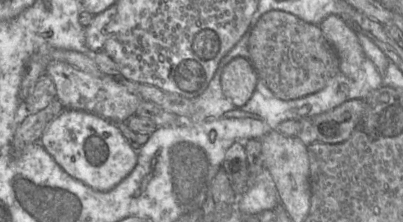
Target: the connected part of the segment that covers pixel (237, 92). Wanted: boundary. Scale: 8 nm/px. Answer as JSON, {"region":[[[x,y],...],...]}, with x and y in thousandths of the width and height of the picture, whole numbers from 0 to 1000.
{"region":[[[586,257],[551,320],[548,396],[568,455],[596,482],[625,432],[638,360],[638,329],[618,266]]]}

